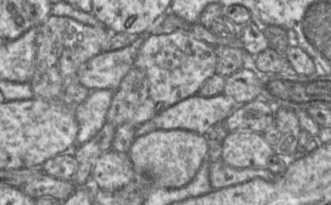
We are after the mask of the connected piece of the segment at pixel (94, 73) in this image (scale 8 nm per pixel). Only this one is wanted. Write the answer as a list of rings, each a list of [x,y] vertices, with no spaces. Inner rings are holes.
[[[144,32],[129,46],[120,50],[101,52],[100,54],[94,56],[93,58],[82,64],[78,70],[79,83],[91,91],[96,89],[108,89],[116,91],[117,88],[120,86],[123,78],[132,68],[137,53],[142,46],[144,40],[148,36],[150,35],[146,35]]]

